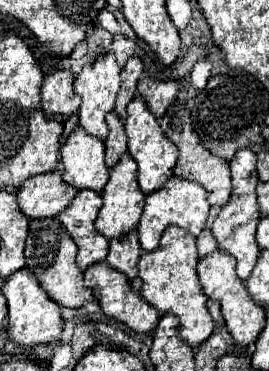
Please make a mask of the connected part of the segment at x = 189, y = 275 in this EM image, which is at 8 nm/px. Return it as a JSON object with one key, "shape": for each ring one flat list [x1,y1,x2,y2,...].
{"shape":[[169,226,163,236,157,252,143,252,137,264,139,278,143,280,141,296,147,304,151,304,159,314,175,314,179,318,179,336,191,344,199,346,205,342,213,332,213,320,207,310,207,298,203,296,197,280,195,266,199,262,195,238,183,232,177,226]]}

